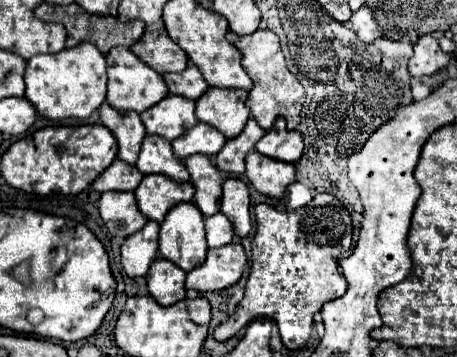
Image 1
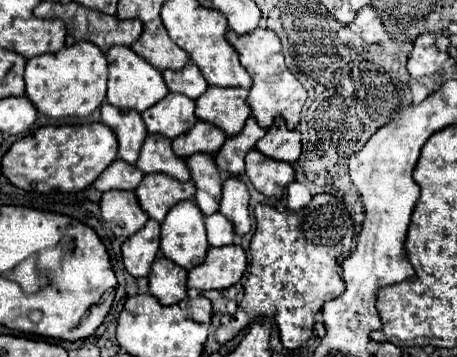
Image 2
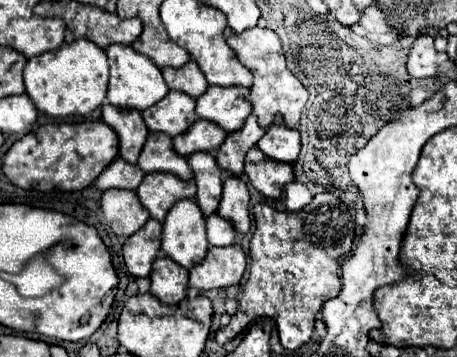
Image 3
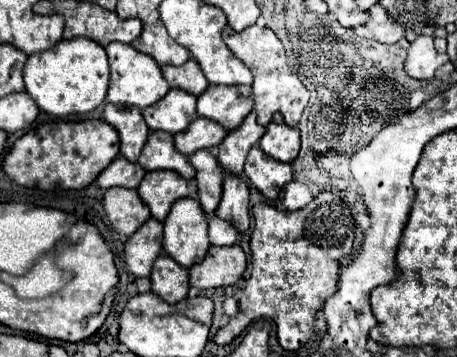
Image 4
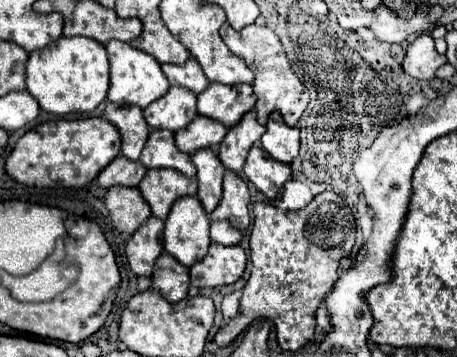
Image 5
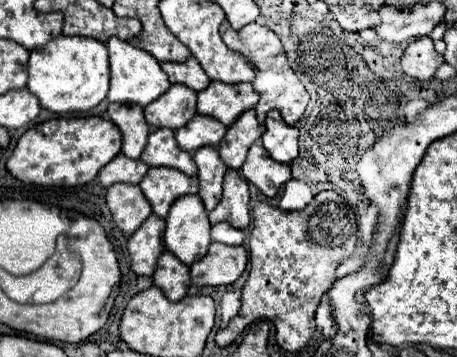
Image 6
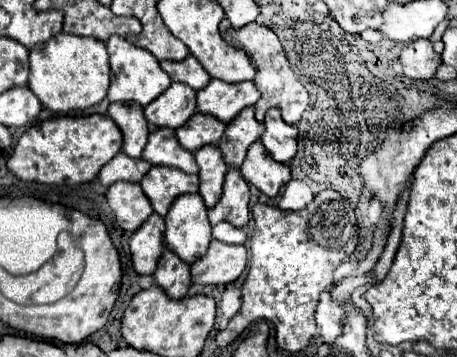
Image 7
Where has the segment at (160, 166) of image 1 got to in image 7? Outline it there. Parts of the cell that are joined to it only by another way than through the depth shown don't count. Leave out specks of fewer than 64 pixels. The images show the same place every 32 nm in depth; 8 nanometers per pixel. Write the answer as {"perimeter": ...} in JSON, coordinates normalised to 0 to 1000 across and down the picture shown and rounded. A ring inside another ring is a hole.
{"perimeter":[[[341,359],[324,381],[324,403],[311,426],[311,443],[328,459],[359,459],[403,476],[407,487],[433,487],[433,459],[425,431],[407,415],[394,415],[385,392],[385,364],[376,359]]]}

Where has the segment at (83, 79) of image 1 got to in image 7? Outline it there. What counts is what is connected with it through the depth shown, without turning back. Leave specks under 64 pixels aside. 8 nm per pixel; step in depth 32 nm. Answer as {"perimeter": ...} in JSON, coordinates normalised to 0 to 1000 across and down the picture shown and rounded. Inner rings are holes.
{"perimeter":[[[131,90],[101,112],[92,129],[66,140],[66,224],[61,246],[83,269],[96,303],[123,319],[149,319],[158,308],[188,308],[214,291],[241,235],[241,179],[232,118],[193,112]]]}

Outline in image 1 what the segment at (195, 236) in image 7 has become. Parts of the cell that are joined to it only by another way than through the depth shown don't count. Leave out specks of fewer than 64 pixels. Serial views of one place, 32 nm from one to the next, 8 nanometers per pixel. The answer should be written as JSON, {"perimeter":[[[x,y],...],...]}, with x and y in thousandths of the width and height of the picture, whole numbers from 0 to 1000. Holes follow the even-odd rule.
{"perimeter":[[[420,566],[385,571],[385,583],[376,583],[376,594],[368,594],[359,622],[350,627],[350,711],[368,723],[372,734],[381,734],[385,745],[394,745],[398,756],[416,762],[433,739],[446,739],[451,706],[455,706],[455,683],[451,683],[451,655],[446,655],[442,594]]]}

